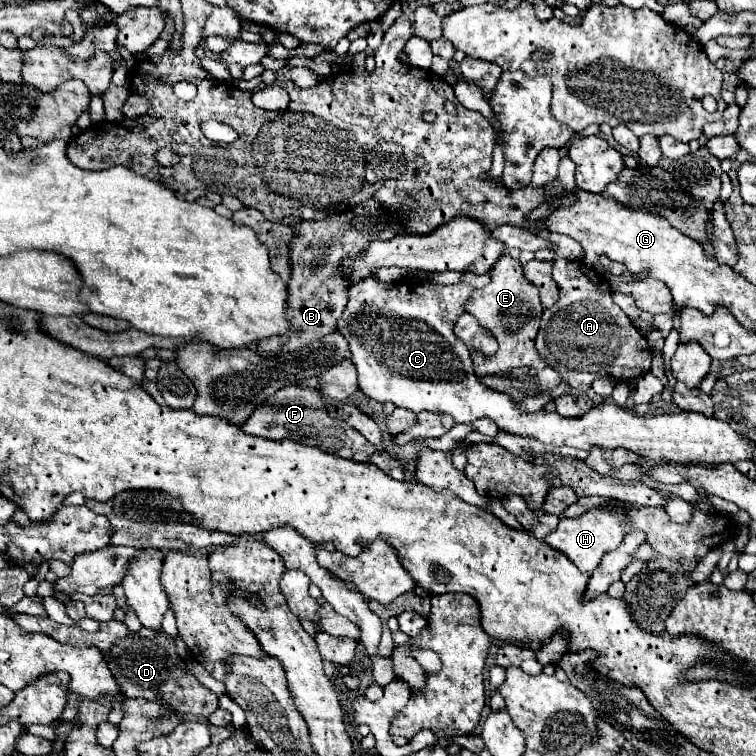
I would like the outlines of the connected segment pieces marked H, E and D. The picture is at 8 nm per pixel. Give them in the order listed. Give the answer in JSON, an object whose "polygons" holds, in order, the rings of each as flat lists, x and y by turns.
{"polygons":[[[598,506,598,508,584,512,578,518,560,518,558,528,546,536,546,542,552,548,564,552,582,572,592,572,600,564,602,556,606,552,614,550,622,542,622,538,626,534,624,524,626,522,620,512,616,512,614,508,608,508,608,506]],[[502,254,488,274,490,274,490,284,472,292,472,296,466,300,466,310,472,316,476,316,480,324,496,336,500,348,496,356,492,356,490,360,484,360,484,356,474,354,472,356,474,372,482,378,486,374,498,374,498,372,506,372,518,366,528,366,536,370,536,390,538,392,552,390,554,386,560,384,560,376,550,366,544,364,544,360,538,356,534,348,534,340,536,340,538,324,542,316,542,304,540,304,538,290,534,288,534,284,530,284,524,278,520,262,516,262,508,254]],[[16,614,12,620,26,632,44,632,62,644,100,648,104,658,108,660,108,666,112,668,114,678,118,680,122,692,128,698,146,698,152,702,166,704,168,708,174,708,180,714,192,714,202,718,208,718,218,708,216,694,204,688,192,676,192,672,184,666,184,660,178,656,172,636,168,636,164,630,140,628,138,632,130,632,124,622,108,620,100,622,98,632,84,632,76,626,64,626,42,616]]]}

